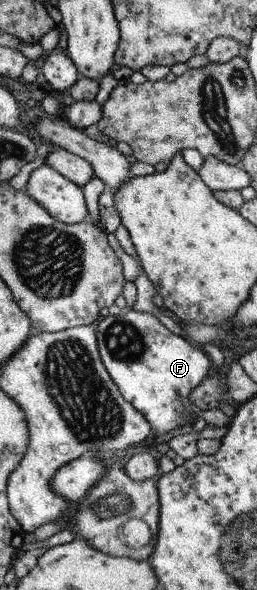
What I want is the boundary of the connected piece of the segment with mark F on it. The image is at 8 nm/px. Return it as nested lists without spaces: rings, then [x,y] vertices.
[[[131,307],[119,316],[108,315],[100,318],[94,327],[102,363],[118,386],[123,398],[147,419],[151,430],[164,434],[173,428],[193,423],[193,418],[198,412],[191,404],[190,394],[209,374],[209,368],[211,368],[209,357],[203,350],[169,331],[152,313],[142,313]]]

